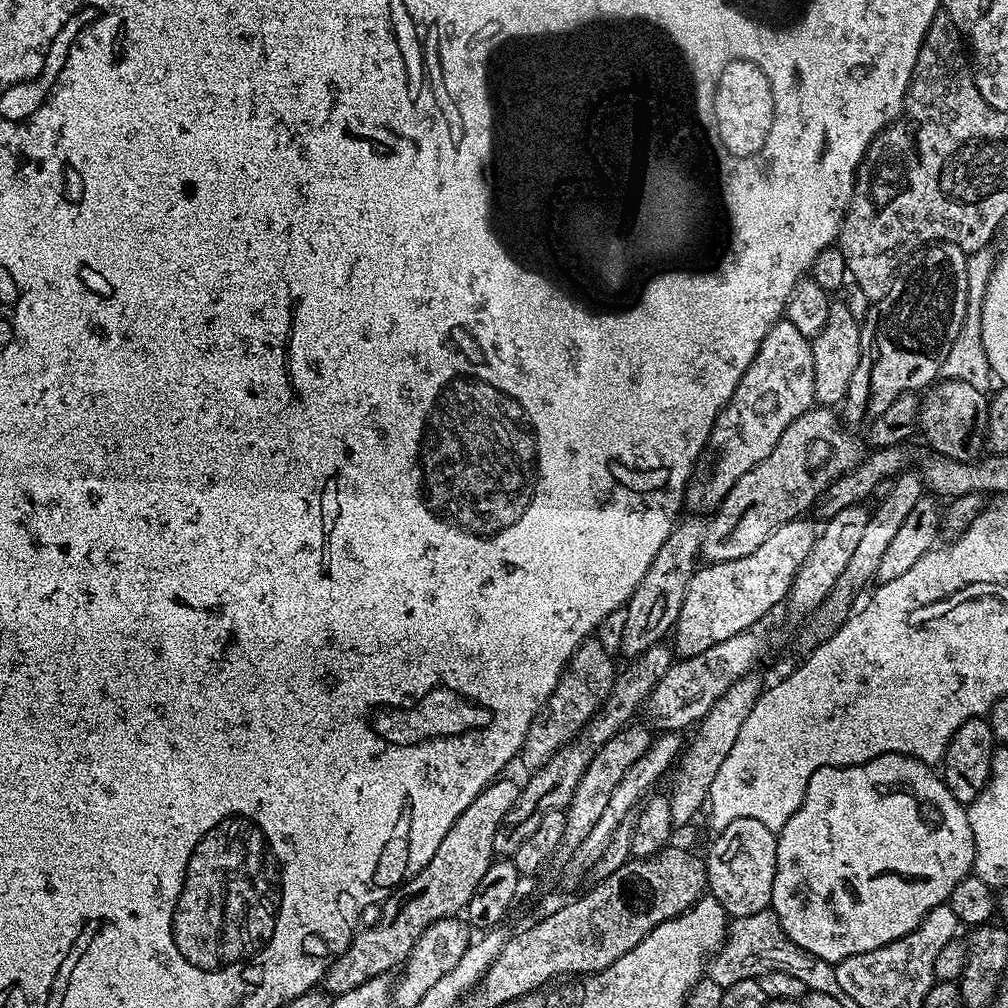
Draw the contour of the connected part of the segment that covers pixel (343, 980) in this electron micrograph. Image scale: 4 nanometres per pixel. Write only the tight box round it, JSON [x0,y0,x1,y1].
[322,779,521,997]

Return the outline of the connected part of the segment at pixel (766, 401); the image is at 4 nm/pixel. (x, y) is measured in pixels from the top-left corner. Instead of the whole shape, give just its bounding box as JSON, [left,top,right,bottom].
[684,318,814,514]

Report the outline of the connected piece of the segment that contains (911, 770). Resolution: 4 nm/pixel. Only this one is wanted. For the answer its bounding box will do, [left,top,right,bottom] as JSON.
[771,754,974,965]

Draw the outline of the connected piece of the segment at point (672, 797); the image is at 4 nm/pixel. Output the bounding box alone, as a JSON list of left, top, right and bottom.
[668,674,762,825]

